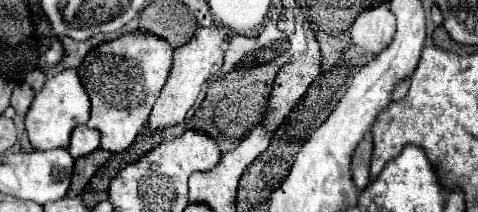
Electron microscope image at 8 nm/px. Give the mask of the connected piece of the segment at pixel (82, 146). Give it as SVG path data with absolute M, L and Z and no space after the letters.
M77 126L71 134L71 144L69 144L69 154L73 158L81 158L91 154L93 150L99 148L99 134L95 128L89 126Z

